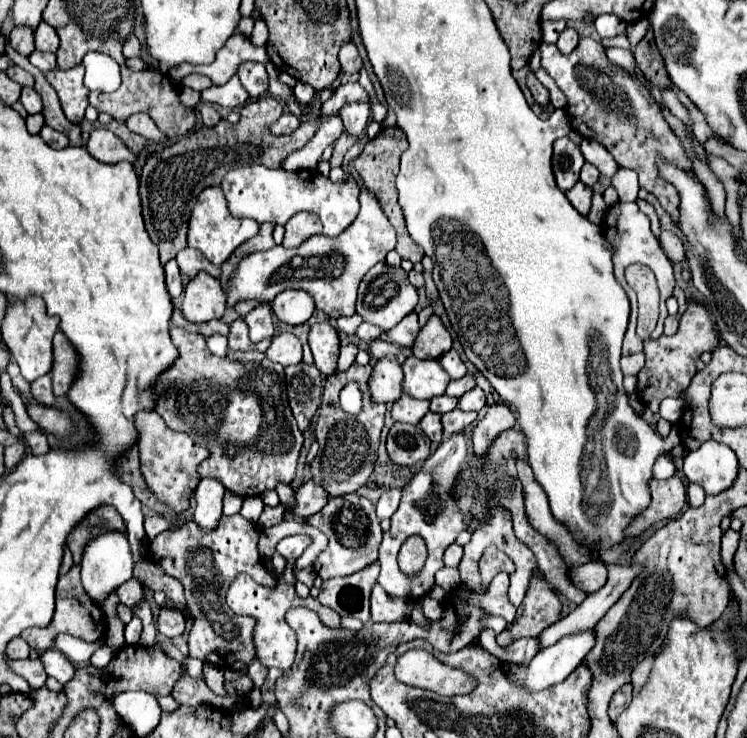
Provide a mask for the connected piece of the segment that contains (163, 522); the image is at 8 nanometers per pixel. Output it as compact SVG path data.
M153 516L153 518L147 518L145 520L145 530L147 530L147 538L153 540L157 534L165 532L171 524L177 526L175 520L169 520L169 518L163 518L163 516Z

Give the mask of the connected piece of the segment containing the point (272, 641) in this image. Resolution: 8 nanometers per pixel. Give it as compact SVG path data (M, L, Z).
M241 574L229 588L227 592L227 606L233 610L233 612L241 612L241 614L247 614L247 616L253 616L257 618L257 628L255 628L255 648L257 648L257 656L261 660L261 664L265 668L277 668L281 672L287 672L291 666L293 666L293 660L295 660L295 652L297 652L297 638L295 638L295 632L287 626L285 622L285 612L289 608L295 608L295 606L305 606L305 608L311 608L319 614L321 622L329 628L341 628L341 618L339 614L335 614L335 610L327 608L327 606L321 606L315 598L299 598L295 594L295 588L285 584L279 576L277 580L277 588L275 590L267 590L265 586L259 586L257 582L253 582L251 576L247 574Z

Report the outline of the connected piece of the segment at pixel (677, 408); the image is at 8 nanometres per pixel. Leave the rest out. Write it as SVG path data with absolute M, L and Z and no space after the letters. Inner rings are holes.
M665 398L665 400L661 402L659 414L661 414L661 418L665 418L667 422L675 424L675 422L681 418L683 408L685 408L685 402L683 402L681 398Z

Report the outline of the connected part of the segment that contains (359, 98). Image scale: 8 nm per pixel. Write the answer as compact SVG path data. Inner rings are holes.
M357 82L341 84L333 90L333 96L323 102L321 112L323 114L337 114L339 106L343 106L347 102L369 102L369 94Z

